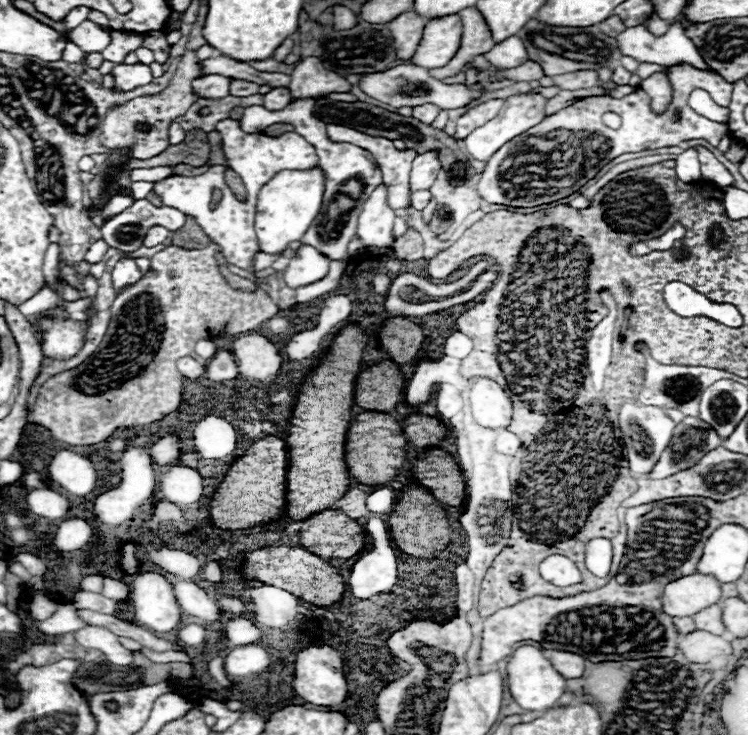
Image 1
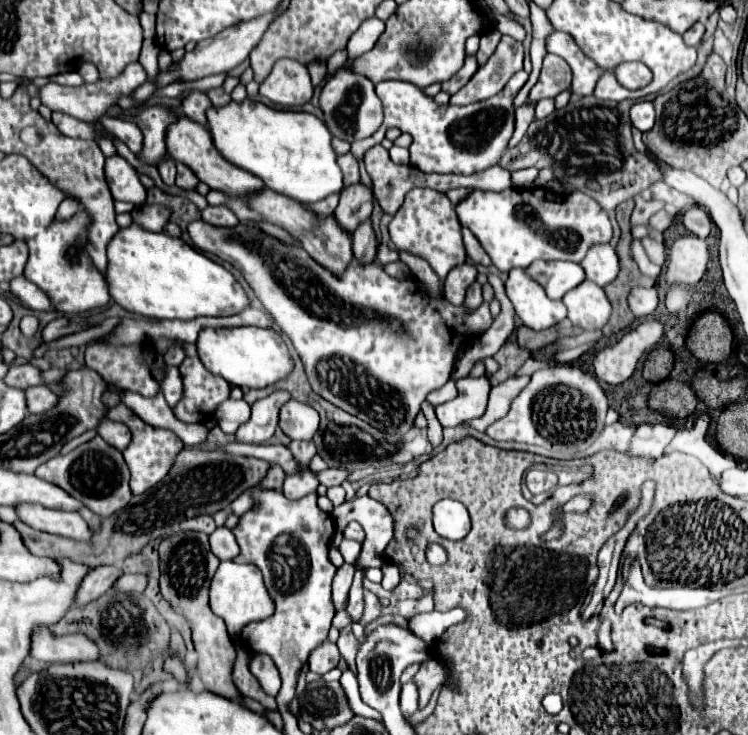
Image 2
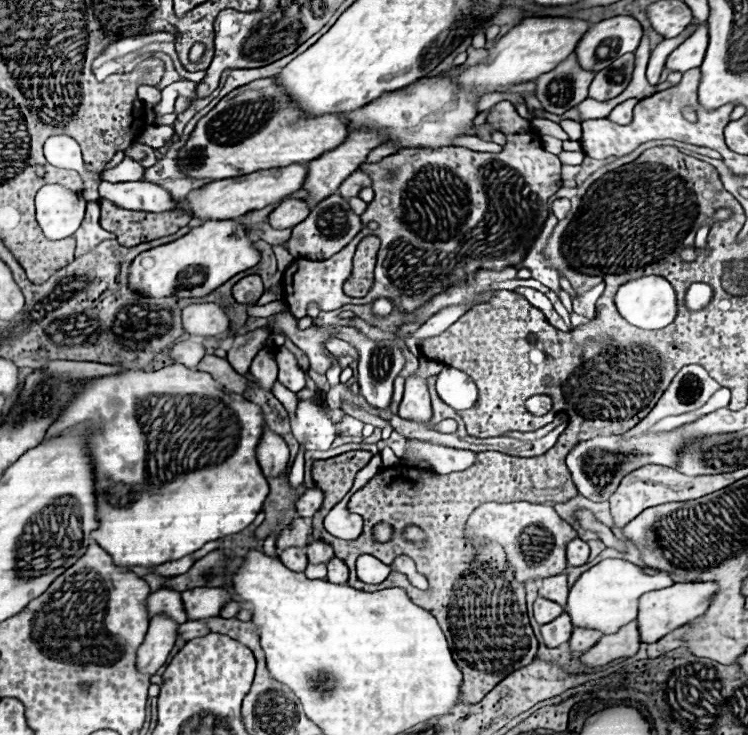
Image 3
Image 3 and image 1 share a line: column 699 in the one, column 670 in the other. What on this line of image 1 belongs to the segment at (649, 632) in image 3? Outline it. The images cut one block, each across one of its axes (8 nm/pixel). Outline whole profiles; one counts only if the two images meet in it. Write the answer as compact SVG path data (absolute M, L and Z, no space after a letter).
M684 576L666 584L662 594L662 608L668 616L694 616L696 612L716 604L720 600L720 584L710 576Z

